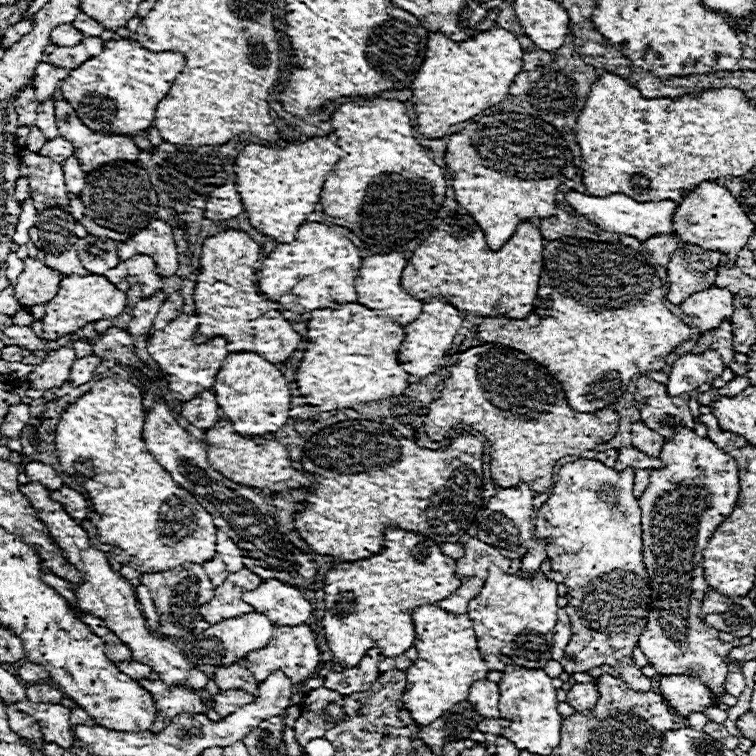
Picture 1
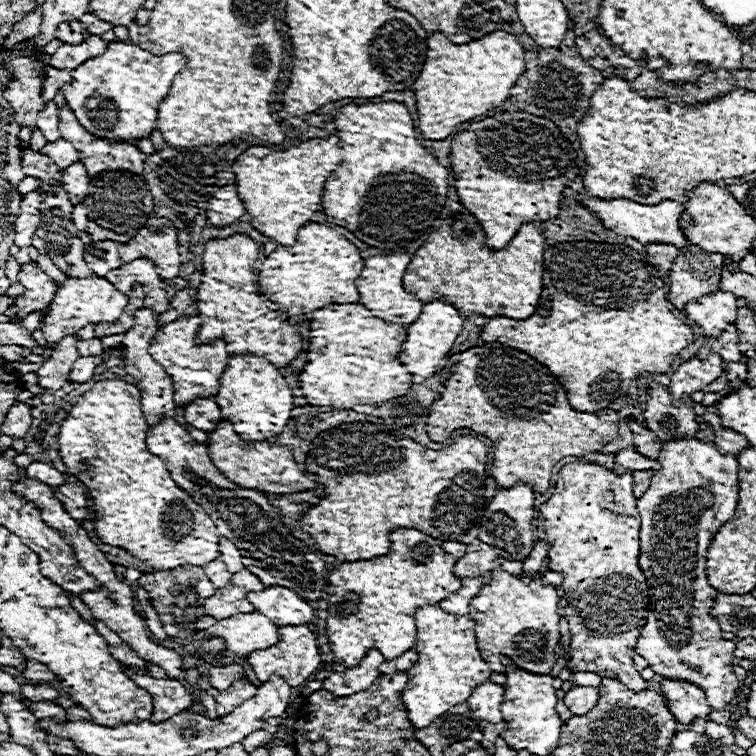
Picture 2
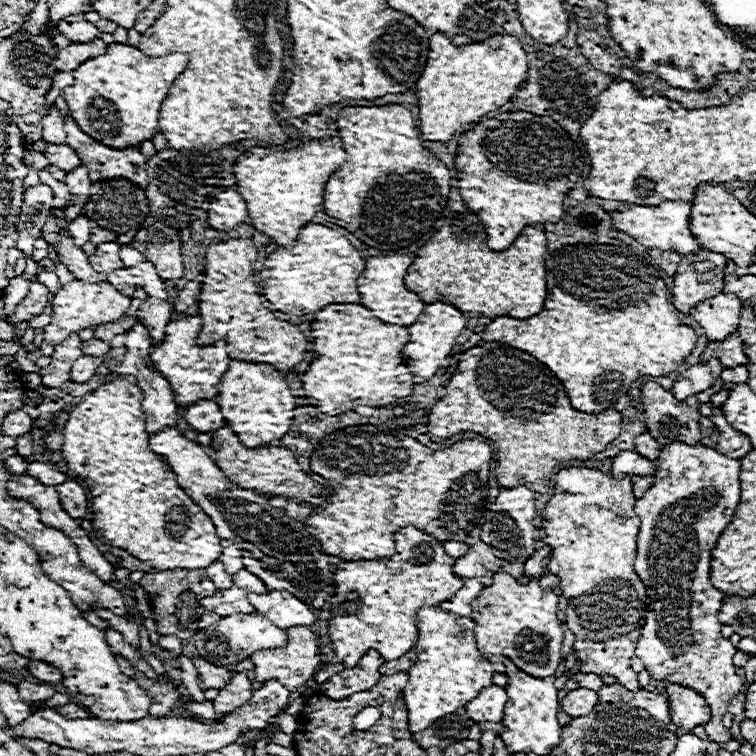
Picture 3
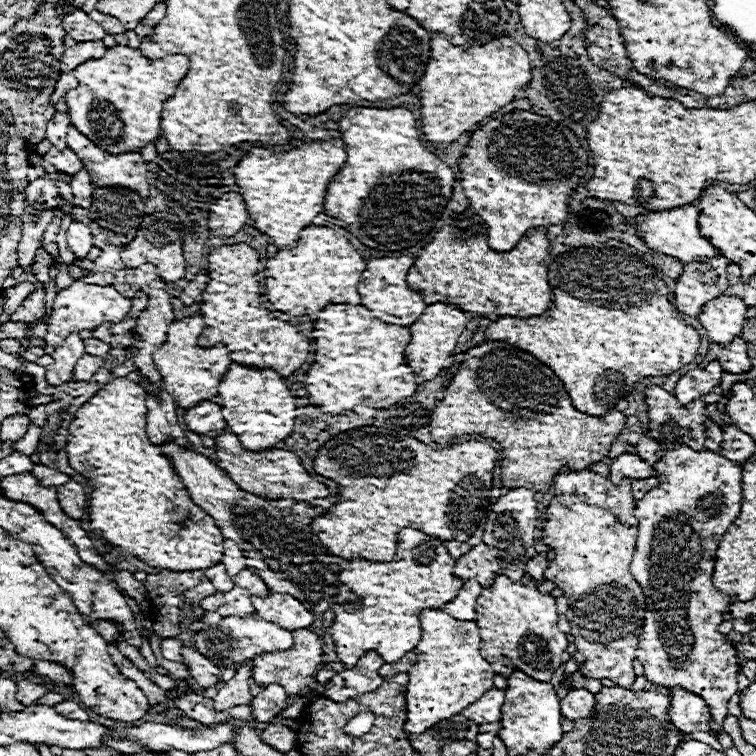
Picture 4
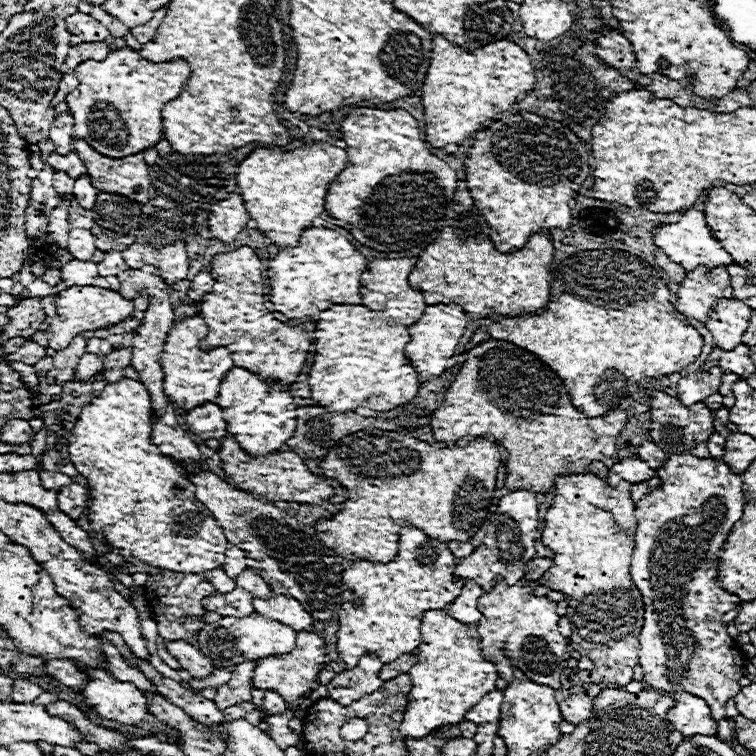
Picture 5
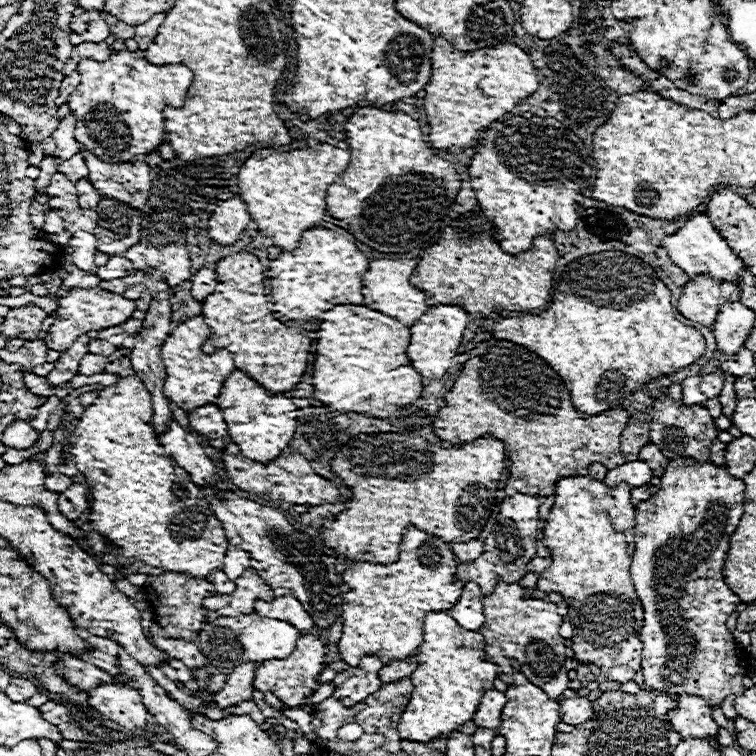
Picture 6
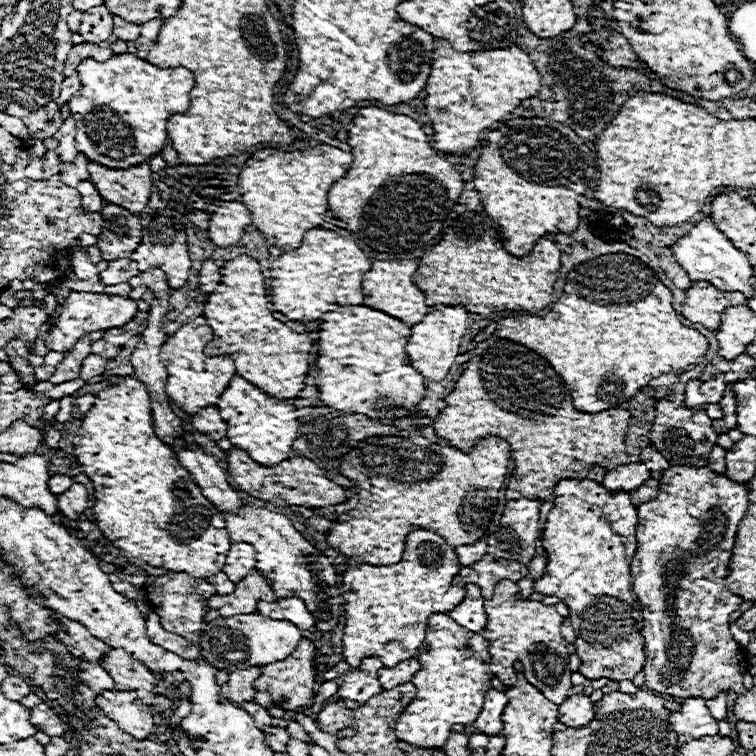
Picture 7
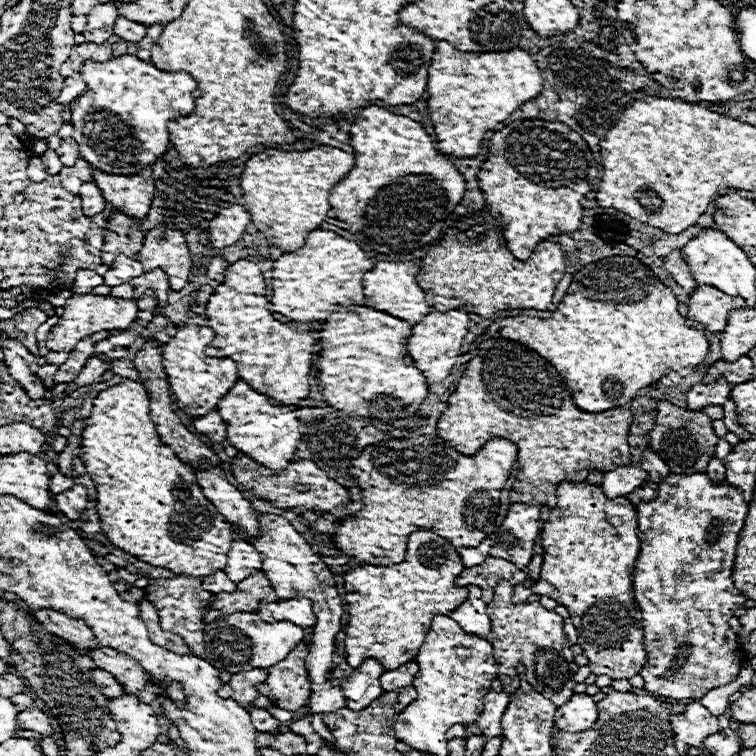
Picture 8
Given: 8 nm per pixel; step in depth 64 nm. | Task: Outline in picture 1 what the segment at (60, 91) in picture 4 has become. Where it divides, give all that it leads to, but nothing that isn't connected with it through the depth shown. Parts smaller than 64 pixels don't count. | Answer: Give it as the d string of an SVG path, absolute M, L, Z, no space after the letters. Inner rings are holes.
M36 64L34 70L34 92L36 92L36 100L44 102L50 100L54 96L54 90L60 86L60 82L68 78L68 72L64 72L64 68L56 68L54 64Z

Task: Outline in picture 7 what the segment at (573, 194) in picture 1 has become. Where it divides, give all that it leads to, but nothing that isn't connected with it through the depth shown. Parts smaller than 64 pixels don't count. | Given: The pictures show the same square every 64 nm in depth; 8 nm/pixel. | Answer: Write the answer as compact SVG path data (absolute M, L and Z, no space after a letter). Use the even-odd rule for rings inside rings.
M710 218L698 220L688 234L678 238L670 246L670 252L674 254L676 262L688 272L690 280L694 280L694 282L706 280L706 282L712 282L716 288L736 290L736 292L742 292L746 298L752 296L752 284L748 280L754 276L754 272L752 272L748 260L744 258L744 254L738 248L732 246L732 242L714 226L714 222Z

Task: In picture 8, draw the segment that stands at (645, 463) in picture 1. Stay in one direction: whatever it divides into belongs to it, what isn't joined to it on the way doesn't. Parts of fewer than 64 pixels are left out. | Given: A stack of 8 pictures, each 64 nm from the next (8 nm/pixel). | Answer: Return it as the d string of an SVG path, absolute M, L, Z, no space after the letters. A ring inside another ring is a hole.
M620 466L610 472L604 472L602 490L608 498L626 496L634 492L638 486L642 486L648 480L648 472L644 472L640 466Z

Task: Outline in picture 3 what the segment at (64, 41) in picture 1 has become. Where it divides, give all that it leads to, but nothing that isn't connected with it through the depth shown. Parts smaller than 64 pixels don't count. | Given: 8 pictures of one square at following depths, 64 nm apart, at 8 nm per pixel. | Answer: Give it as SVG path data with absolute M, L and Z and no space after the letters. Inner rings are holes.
M68 16L58 24L58 34L66 36L70 42L88 42L100 36L94 24L86 22L84 16Z

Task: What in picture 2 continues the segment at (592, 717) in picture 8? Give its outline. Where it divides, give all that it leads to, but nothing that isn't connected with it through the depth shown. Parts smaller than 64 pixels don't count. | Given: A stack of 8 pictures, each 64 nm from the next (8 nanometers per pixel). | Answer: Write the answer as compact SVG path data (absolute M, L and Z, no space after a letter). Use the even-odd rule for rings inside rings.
M574 686L564 696L564 704L576 716L586 714L590 708L596 706L596 702L598 702L598 690L596 688L590 688L590 686Z

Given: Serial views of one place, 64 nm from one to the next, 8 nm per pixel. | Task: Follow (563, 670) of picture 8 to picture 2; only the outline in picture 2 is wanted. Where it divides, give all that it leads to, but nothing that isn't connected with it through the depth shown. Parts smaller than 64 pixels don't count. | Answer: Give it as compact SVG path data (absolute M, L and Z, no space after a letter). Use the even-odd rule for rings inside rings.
M492 570L490 582L484 584L470 602L470 616L476 622L474 632L480 650L504 654L512 658L518 668L528 672L550 674L550 668L556 662L554 648L560 640L556 586L542 584L540 576L526 584L504 570Z

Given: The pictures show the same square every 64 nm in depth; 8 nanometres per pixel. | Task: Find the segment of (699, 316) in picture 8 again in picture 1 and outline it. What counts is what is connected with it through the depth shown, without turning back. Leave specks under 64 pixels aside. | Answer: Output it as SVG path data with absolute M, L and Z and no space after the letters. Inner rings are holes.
M680 244L666 266L668 300L682 304L692 292L714 286L716 268L720 264L720 252L704 250L694 244Z

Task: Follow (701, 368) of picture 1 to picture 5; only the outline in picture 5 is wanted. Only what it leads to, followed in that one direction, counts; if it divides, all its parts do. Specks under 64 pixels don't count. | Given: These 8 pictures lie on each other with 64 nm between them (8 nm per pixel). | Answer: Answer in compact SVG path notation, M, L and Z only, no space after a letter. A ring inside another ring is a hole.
M712 366L708 372L694 372L684 376L678 382L678 400L684 406L692 406L696 402L702 402L710 394L718 392L722 384L722 368Z

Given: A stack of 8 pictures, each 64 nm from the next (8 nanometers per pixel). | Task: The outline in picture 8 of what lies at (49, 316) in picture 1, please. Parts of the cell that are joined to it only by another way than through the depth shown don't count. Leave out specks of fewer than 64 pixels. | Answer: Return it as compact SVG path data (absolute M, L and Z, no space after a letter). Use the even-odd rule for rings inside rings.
M86 294L86 296L72 296L64 304L64 314L58 318L58 324L50 330L46 338L46 346L54 352L72 352L76 344L100 330L126 330L138 314L138 306L134 300L124 300L124 298L114 298L114 296L96 296L96 294Z

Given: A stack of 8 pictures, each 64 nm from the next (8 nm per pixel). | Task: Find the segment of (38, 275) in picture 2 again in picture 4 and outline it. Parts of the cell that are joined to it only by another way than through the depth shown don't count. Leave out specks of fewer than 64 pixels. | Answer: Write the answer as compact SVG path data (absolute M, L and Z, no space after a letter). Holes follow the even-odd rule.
M34 290L20 306L18 310L10 316L12 322L22 322L22 324L30 324L38 318L42 318L46 314L44 310L44 296L46 296L46 290Z

